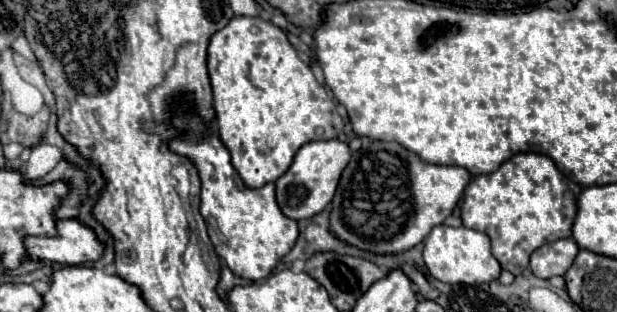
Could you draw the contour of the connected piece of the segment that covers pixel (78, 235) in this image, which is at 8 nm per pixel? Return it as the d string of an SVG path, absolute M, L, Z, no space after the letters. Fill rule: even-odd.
M59 220L57 236L27 236L23 246L29 258L59 262L59 264L85 264L103 254L103 244L95 238L95 232L77 220Z

